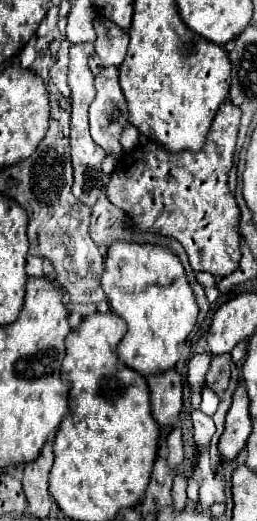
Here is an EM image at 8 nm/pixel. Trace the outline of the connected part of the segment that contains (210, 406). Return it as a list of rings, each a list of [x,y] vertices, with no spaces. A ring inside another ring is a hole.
[[[204,387],[204,389],[202,389],[202,403],[200,403],[200,409],[202,409],[206,415],[214,415],[214,411],[218,409],[218,403],[220,403],[218,395],[216,395],[212,389]]]

